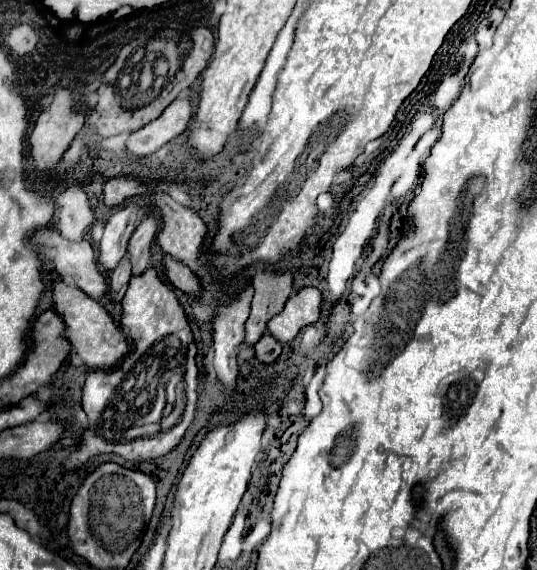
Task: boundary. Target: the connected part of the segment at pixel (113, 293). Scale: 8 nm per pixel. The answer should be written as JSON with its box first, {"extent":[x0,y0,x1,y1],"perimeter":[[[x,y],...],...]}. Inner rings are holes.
{"extent":[107,259,131,303],"perimeter":[[[121,259],[119,267],[109,275],[107,283],[109,283],[109,289],[107,289],[107,299],[111,299],[113,303],[121,303],[125,291],[127,291],[127,285],[129,285],[129,279],[131,279],[131,267],[127,263],[127,259]]]}

